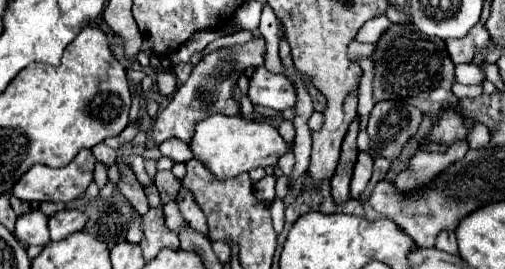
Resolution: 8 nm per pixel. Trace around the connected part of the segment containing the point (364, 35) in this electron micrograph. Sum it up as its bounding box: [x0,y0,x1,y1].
[355,16,391,42]

